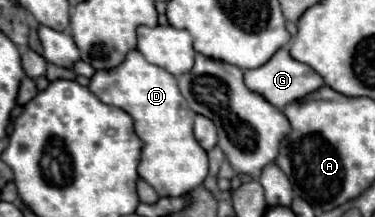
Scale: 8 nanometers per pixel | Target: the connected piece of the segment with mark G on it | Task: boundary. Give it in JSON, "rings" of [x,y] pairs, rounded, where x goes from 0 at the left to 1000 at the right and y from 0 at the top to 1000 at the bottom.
{"rings":[[[744,221],[717,286],[707,286],[701,304],[680,313],[680,323],[653,323],[653,387],[664,415],[675,424],[696,424],[728,488],[739,498],[760,498],[765,479],[776,479],[781,461],[797,461],[840,415],[851,415],[867,378],[861,359],[819,295],[792,286],[776,267],[765,221]]]}

